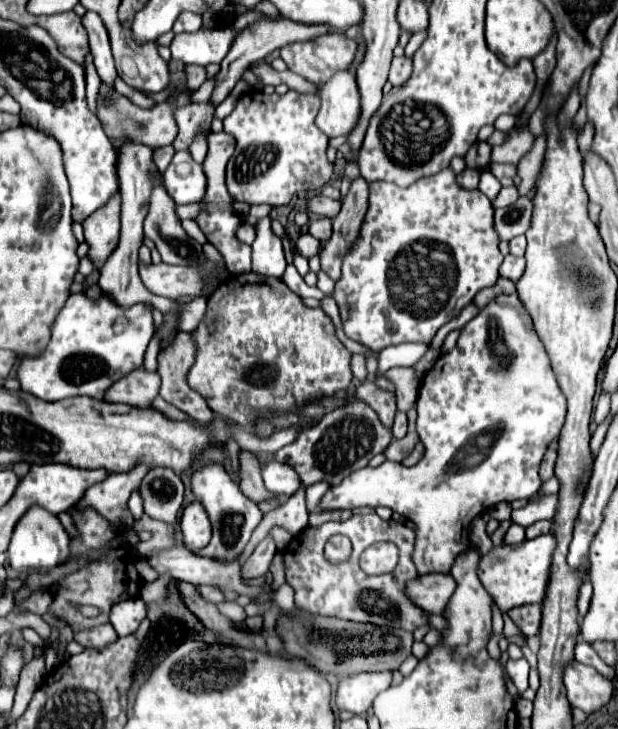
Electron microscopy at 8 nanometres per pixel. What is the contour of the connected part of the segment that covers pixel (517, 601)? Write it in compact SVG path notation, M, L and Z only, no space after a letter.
M552 533L540 535L536 539L524 539L516 545L502 545L492 547L486 555L478 561L478 577L484 585L484 589L492 595L494 603L502 613L510 611L518 605L528 603L542 603L542 597L546 593L548 575L550 575L550 563L552 563L552 551L556 547L556 539Z

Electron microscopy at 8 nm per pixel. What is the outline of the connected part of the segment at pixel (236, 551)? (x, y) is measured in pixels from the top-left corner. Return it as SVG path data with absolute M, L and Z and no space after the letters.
M206 463L192 471L192 493L198 497L202 507L206 509L210 523L212 523L212 541L202 551L196 551L198 555L208 555L216 559L232 559L242 553L246 547L252 531L262 521L262 511L252 503L250 499L244 499L244 493L238 489L238 485L232 483L228 473L220 463Z

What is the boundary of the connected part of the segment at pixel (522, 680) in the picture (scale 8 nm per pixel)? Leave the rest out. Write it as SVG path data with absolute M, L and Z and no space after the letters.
M522 657L522 659L508 659L506 663L506 673L510 675L510 679L514 681L514 685L520 689L520 691L526 691L528 689L528 661Z

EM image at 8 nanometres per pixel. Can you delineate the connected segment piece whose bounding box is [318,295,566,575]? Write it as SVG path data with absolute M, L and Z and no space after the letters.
M500 295L496 297L492 303L488 303L472 321L468 321L464 327L462 327L462 333L458 337L458 343L456 347L450 351L450 353L444 353L436 359L434 367L424 375L424 383L419 388L418 401L416 402L417 408L417 420L416 430L419 435L420 441L424 445L425 452L424 457L412 465L412 467L404 467L404 465L398 465L398 463L392 463L392 461L384 461L380 467L364 467L360 471L354 471L352 475L348 475L348 479L340 481L336 487L330 487L324 495L324 499L320 499L320 507L318 511L330 511L330 509L354 509L354 507L378 507L378 505L384 505L384 507L390 507L392 511L404 515L408 521L412 521L416 525L416 543L414 543L414 553L412 553L412 561L416 563L416 569L420 575L426 575L426 573L448 573L452 563L456 561L456 557L464 551L468 551L470 547L470 539L468 539L468 527L472 523L472 519L484 511L488 505L496 505L496 503L502 503L502 501L514 501L514 499L524 499L524 497L532 497L538 489L542 495L550 495L550 493L558 493L560 489L560 483L556 477L548 479L548 481L540 481L538 477L538 467L540 467L540 461L548 449L548 445L554 441L554 437L560 433L562 429L562 423L564 423L564 415L566 415L566 399L556 383L556 377L552 373L552 367L550 367L550 361L548 361L548 355L544 353L544 347L532 327L532 319L530 315L526 313L526 309L522 307L522 303L518 301L516 295Z

